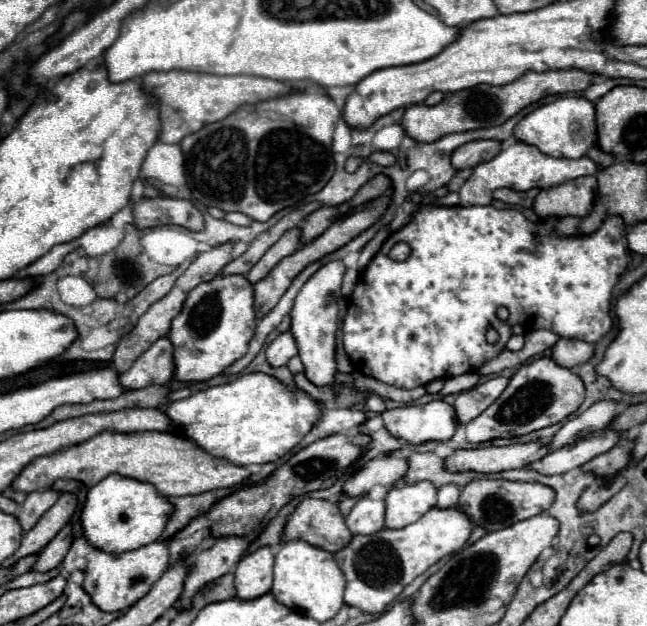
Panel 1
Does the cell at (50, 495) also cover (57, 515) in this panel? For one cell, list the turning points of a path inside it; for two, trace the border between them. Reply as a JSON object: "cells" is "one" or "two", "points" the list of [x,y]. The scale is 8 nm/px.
{"cells":"two","points":[[23,533],[31,530],[38,523],[38,520],[56,504],[60,493]]}

